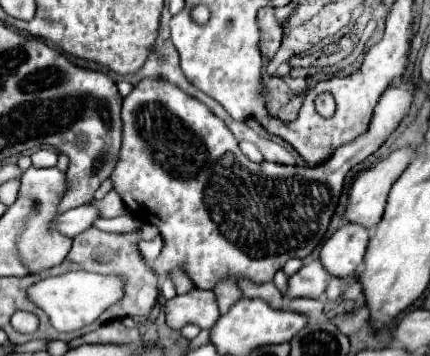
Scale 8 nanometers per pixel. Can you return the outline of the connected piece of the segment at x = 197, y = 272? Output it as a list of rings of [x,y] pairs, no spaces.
[[[144,77],[124,99],[122,105],[122,149],[120,165],[112,173],[114,191],[122,197],[124,205],[142,223],[152,223],[160,229],[164,249],[154,261],[158,275],[168,275],[174,269],[184,269],[194,285],[200,289],[214,289],[220,277],[246,275],[256,283],[272,281],[274,273],[284,267],[290,257],[304,259],[326,235],[328,223],[336,211],[338,199],[344,189],[348,171],[370,157],[398,127],[408,113],[412,102],[411,85],[394,83],[381,95],[369,125],[368,133],[356,141],[342,145],[336,153],[316,167],[280,165],[280,163],[252,163],[238,147],[238,141],[202,101],[186,95],[174,83],[162,77]]]

